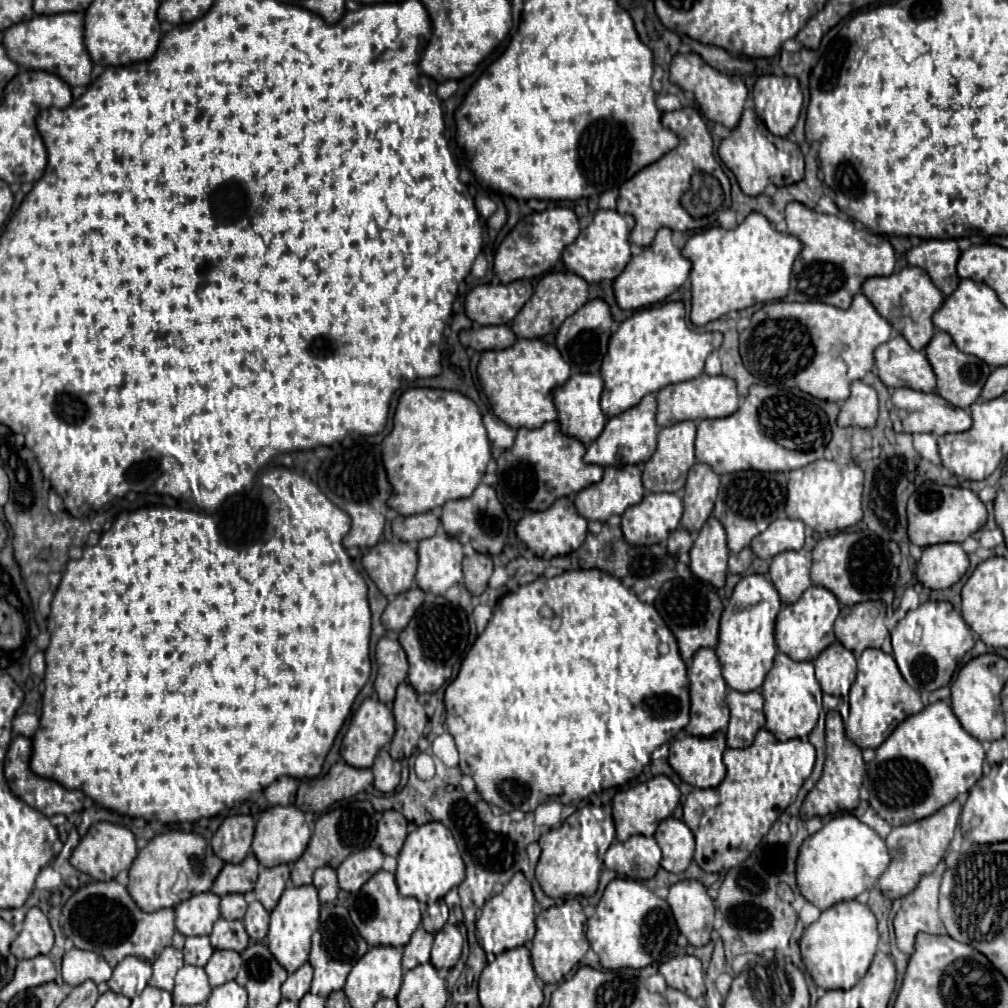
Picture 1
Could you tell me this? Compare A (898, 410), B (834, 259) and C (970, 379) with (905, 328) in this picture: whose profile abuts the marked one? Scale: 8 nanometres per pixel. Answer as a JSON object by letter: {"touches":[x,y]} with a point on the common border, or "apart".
{"A":"apart","B":{"touches":[877,276]},"C":{"touches":[929,340]}}

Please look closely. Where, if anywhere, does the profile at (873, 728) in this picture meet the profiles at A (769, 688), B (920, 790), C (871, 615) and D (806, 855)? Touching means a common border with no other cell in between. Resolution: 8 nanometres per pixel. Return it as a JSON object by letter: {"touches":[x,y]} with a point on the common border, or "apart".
{"A":"apart","B":{"touches":[900,723]},"C":{"touches":[866,649]},"D":"apart"}

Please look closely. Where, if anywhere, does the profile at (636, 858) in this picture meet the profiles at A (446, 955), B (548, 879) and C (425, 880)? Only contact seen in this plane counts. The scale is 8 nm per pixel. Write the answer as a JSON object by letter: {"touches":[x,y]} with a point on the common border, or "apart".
{"A":"apart","B":{"touches":[605,853]},"C":"apart"}

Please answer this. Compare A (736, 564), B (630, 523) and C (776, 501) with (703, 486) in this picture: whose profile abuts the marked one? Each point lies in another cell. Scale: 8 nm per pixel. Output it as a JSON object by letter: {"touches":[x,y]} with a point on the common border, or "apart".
{"A":"apart","B":{"touches":[683,508]},"C":{"touches":[716,496]}}

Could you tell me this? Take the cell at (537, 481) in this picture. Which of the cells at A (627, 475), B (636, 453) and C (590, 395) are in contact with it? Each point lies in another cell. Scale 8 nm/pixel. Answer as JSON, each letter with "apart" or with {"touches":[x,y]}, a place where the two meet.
{"A":{"touches":[591,484]},"B":{"touches":[590,463]},"C":{"touches":[570,435]}}

